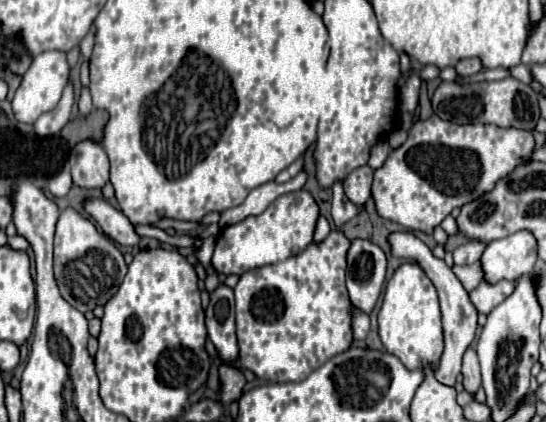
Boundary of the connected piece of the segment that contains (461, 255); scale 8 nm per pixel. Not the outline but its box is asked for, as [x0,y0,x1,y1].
[454,241,486,265]

